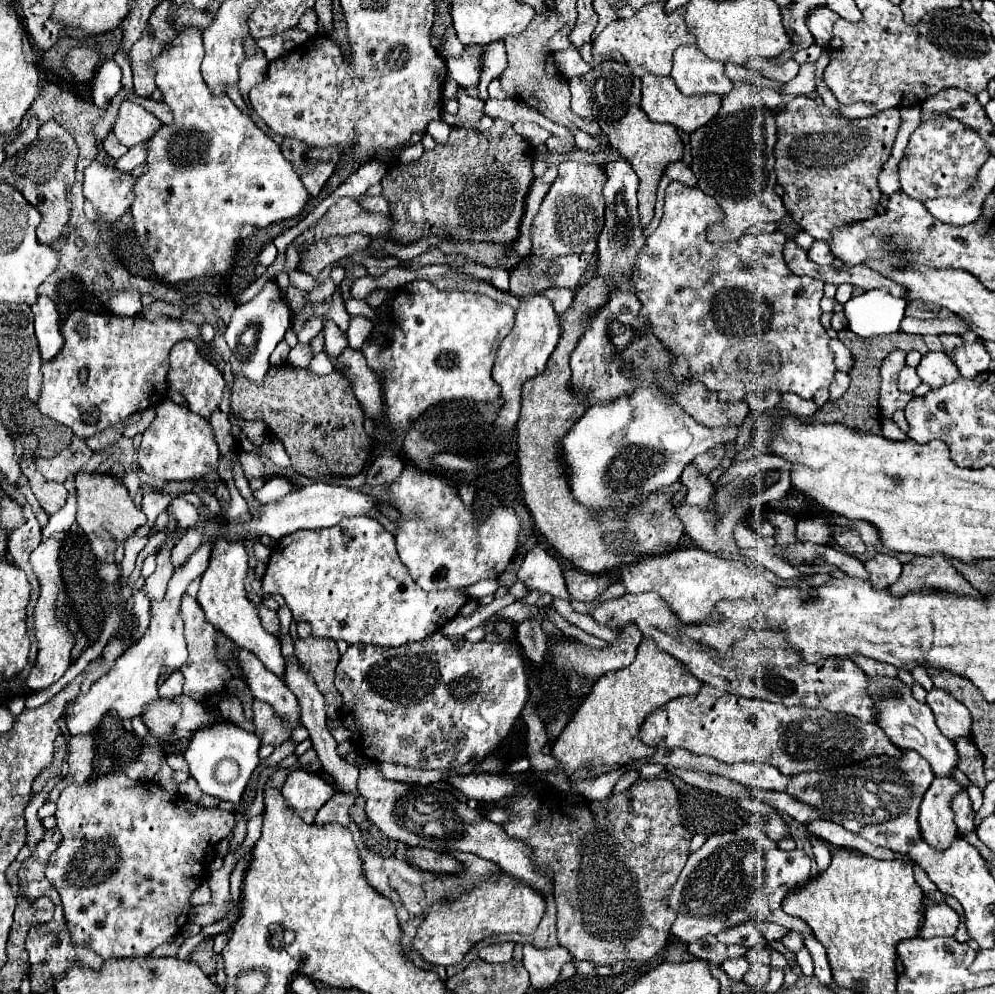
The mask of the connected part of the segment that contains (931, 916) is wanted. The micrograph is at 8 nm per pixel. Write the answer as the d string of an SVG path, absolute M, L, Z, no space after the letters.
M947 903L925 907L925 923L919 935L921 937L953 935L957 931L957 925L959 925L959 917Z

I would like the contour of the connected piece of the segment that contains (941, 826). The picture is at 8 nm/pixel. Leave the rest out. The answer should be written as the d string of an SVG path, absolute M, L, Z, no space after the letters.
M951 777L935 779L923 797L917 821L921 837L935 849L941 851L947 849L947 845L951 845L951 841L957 835L957 827L953 823L951 799L961 789L963 787Z

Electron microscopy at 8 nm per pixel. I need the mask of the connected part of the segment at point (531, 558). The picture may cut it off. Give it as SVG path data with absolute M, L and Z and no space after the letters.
M533 547L525 555L517 579L523 581L531 591L541 591L549 593L551 597L569 599L569 591L565 587L559 563L551 555L547 555L541 547Z

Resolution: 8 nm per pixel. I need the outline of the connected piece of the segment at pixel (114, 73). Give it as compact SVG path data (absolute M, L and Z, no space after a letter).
M105 61L95 77L93 77L93 85L91 85L91 97L93 103L101 109L107 107L107 103L111 101L111 97L121 89L121 69L115 61Z

